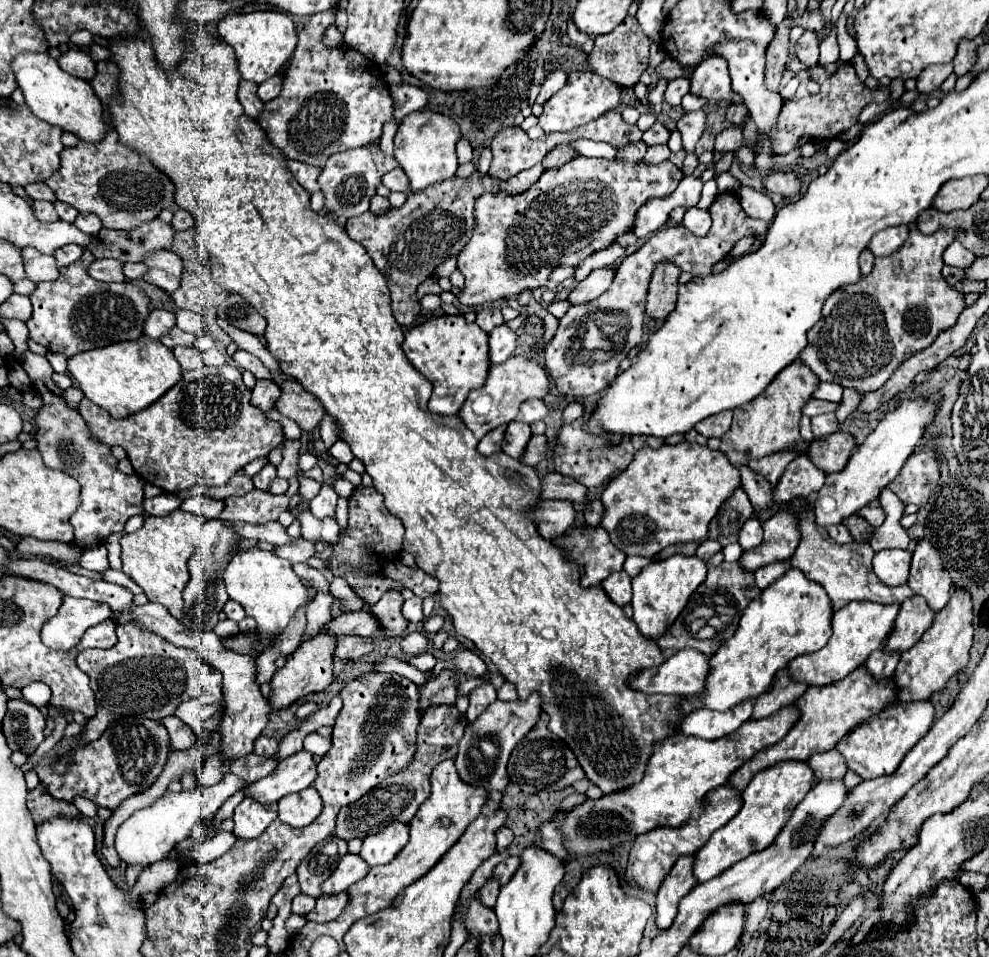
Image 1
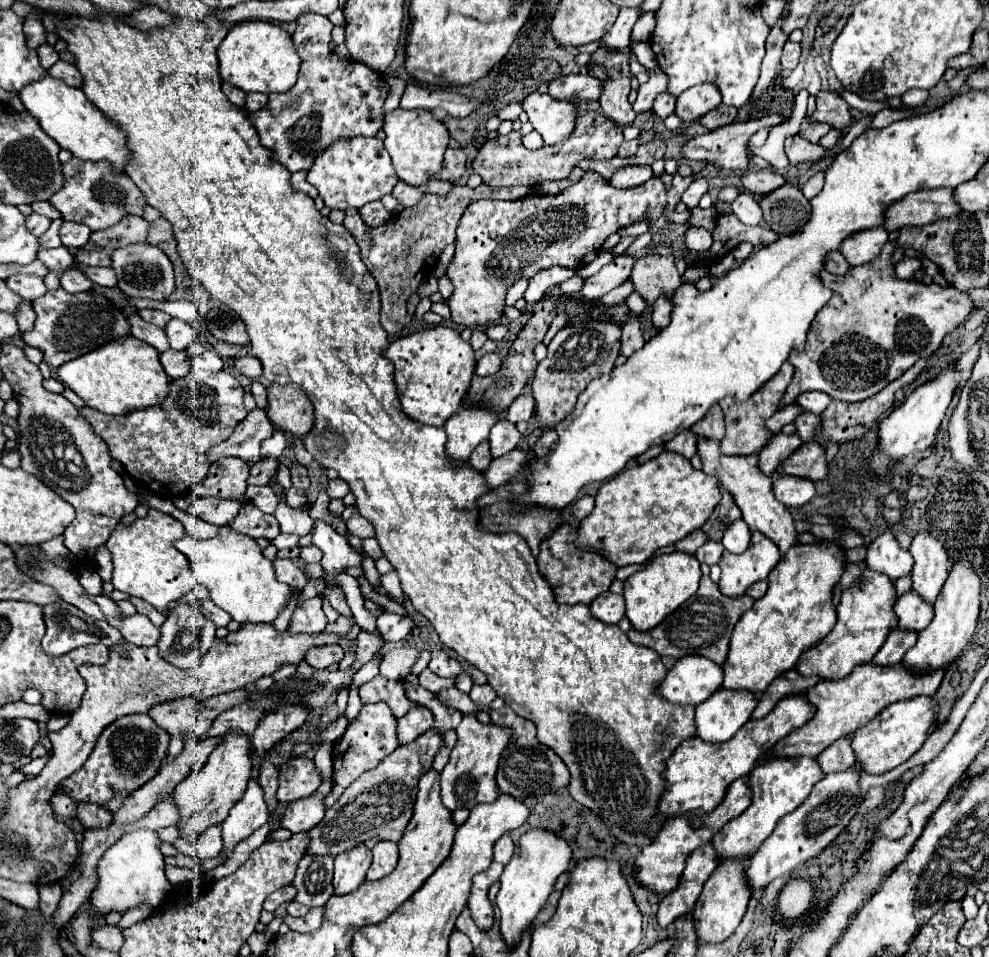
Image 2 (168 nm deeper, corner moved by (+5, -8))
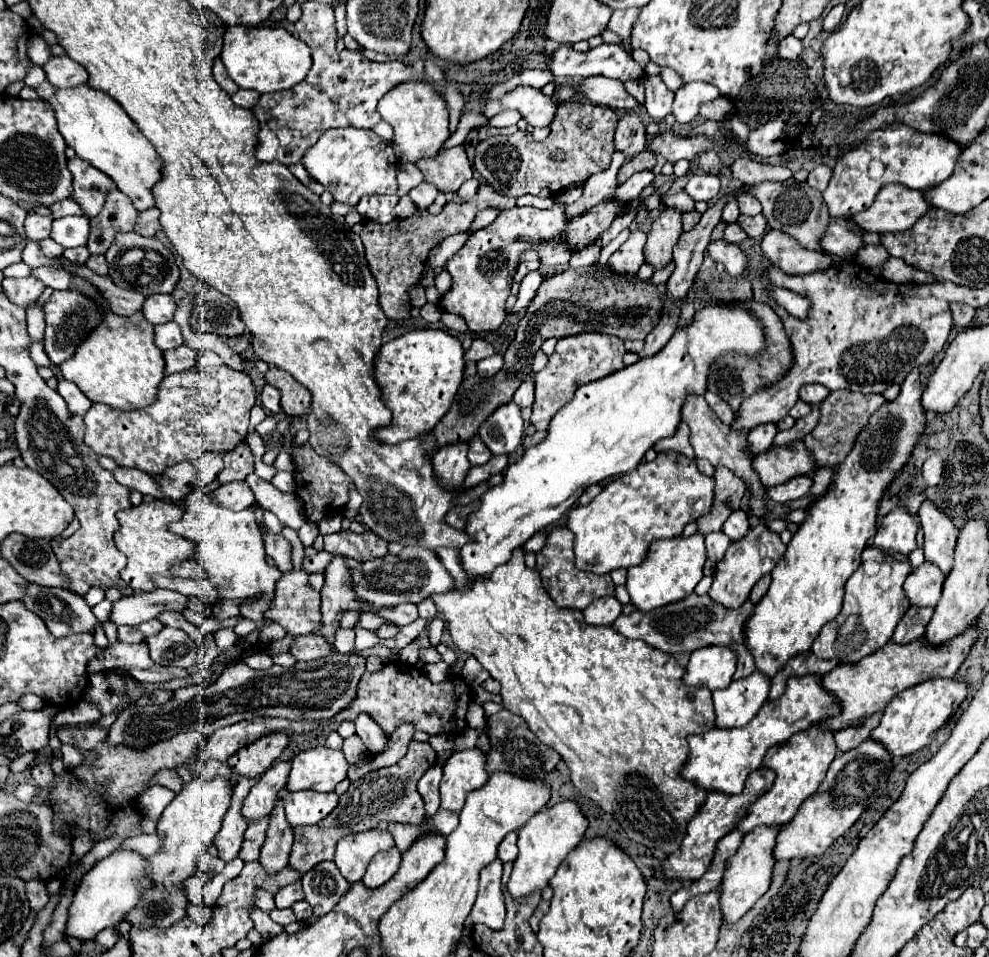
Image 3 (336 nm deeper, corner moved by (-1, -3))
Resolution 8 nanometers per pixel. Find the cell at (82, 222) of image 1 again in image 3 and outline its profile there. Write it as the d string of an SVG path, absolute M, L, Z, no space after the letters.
M70 215L70 217L54 219L50 237L56 243L60 243L64 249L68 249L68 247L86 245L88 233L90 233L90 221L84 215L80 215L80 217Z

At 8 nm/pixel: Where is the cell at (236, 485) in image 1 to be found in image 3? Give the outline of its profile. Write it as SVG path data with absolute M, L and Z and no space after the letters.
M238 445L234 451L230 451L228 455L224 455L224 469L218 473L218 481L222 483L230 483L230 481L244 481L250 473L254 471L254 457L250 447Z

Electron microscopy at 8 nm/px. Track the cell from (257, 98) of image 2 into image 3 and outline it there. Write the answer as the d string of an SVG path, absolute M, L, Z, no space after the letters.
M240 89L238 93L232 95L232 101L240 107L246 107L246 109L252 109L258 103L258 99L260 99L260 95L254 93L252 89Z

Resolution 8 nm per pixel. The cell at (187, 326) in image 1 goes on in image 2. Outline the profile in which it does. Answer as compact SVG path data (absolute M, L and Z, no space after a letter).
M170 320L168 326L164 328L164 332L168 336L168 342L170 342L172 350L186 350L188 344L196 338L192 326L186 324L184 320Z

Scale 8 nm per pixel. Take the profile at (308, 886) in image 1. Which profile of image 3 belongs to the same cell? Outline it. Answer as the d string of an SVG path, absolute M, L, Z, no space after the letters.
M322 861L302 877L306 901L312 905L314 915L326 915L340 897L348 891L350 883L340 875L334 861Z

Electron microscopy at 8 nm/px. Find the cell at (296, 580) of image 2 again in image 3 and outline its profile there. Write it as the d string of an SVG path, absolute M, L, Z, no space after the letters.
M264 531L264 545L266 545L266 553L276 561L276 565L282 573L294 571L294 563L290 557L292 547L282 535L270 535L268 531Z

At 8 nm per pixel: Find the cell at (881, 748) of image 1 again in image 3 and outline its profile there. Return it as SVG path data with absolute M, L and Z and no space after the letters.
M930 679L920 685L914 685L902 693L898 693L884 709L880 725L870 733L870 739L878 741L888 753L896 757L906 757L922 749L932 741L932 735L948 721L948 717L958 709L964 701L968 689L966 683L954 679Z

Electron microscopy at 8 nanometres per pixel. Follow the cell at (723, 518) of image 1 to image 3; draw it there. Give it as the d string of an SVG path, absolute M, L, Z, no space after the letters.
M716 467L714 479L716 479L716 495L714 495L716 501L722 501L722 503L730 505L732 511L738 511L744 491L746 491L744 481L726 467Z

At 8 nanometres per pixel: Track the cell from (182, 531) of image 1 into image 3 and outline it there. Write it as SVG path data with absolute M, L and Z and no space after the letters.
M168 501L140 503L138 507L130 507L130 509L116 513L120 527L114 533L114 543L128 557L128 565L122 569L120 579L128 587L132 587L134 593L156 591L158 587L156 587L152 575L174 577L172 567L180 561L188 561L194 557L194 545L188 539L182 539L182 537L170 533L170 529L168 529L170 523L180 521L182 513L184 511L176 503L168 503Z

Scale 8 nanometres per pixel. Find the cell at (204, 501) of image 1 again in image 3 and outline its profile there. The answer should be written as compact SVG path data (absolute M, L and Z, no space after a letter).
M244 481L220 485L216 491L212 491L212 501L232 511L242 511L256 503L254 493L250 493L250 487Z

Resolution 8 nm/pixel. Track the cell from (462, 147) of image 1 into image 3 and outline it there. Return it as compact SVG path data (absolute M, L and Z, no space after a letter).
M464 145L442 149L438 157L422 159L416 167L424 173L424 181L436 185L440 191L458 191L460 185L472 177Z

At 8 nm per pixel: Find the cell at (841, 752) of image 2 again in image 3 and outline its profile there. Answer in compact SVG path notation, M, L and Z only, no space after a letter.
M874 713L872 717L860 721L860 723L854 725L854 727L836 731L836 733L834 733L836 747L838 747L842 753L846 753L846 751L850 751L850 749L856 749L862 741L866 741L866 739L870 737L870 731L880 723L880 717L882 717L882 713Z

